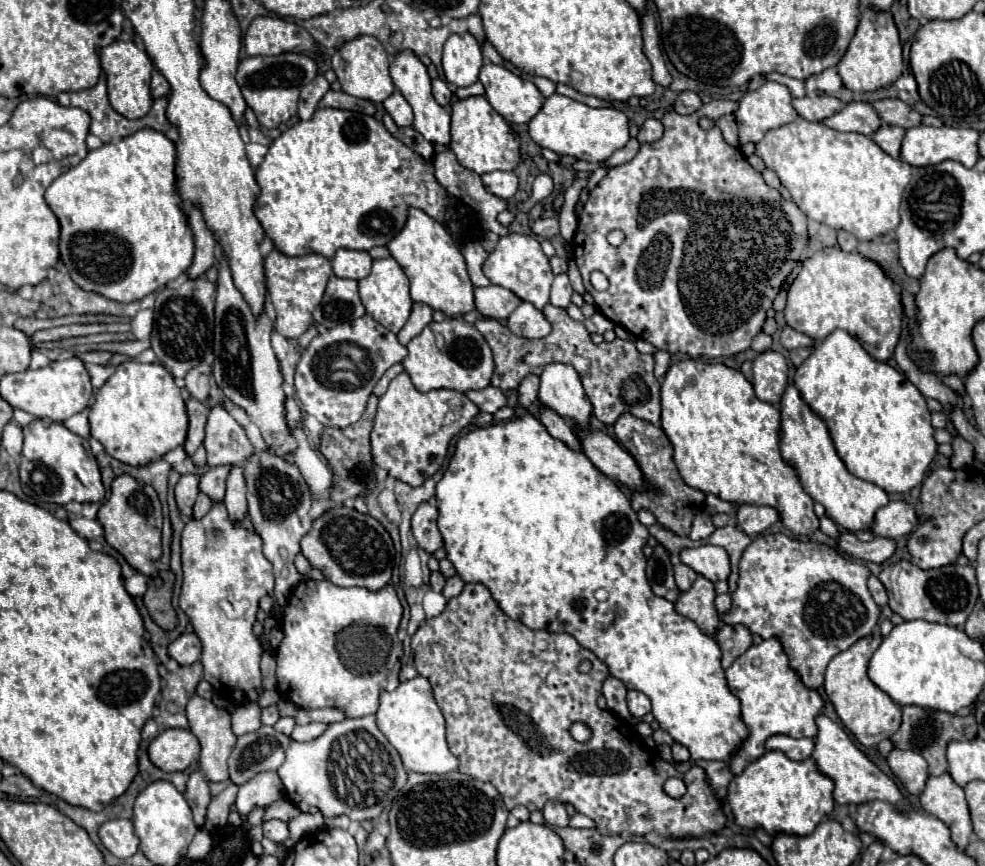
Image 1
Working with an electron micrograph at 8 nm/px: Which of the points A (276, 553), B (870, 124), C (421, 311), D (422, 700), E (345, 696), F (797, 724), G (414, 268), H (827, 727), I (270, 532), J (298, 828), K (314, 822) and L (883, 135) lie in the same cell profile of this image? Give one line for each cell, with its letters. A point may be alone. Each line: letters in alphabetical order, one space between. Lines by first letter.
A I
B
C
D
E
F
G
H
J K
L

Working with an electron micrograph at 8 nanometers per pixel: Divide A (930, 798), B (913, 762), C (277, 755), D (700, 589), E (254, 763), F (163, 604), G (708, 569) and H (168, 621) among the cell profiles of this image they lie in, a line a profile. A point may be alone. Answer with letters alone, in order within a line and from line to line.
A
B
C E
D
F H
G

